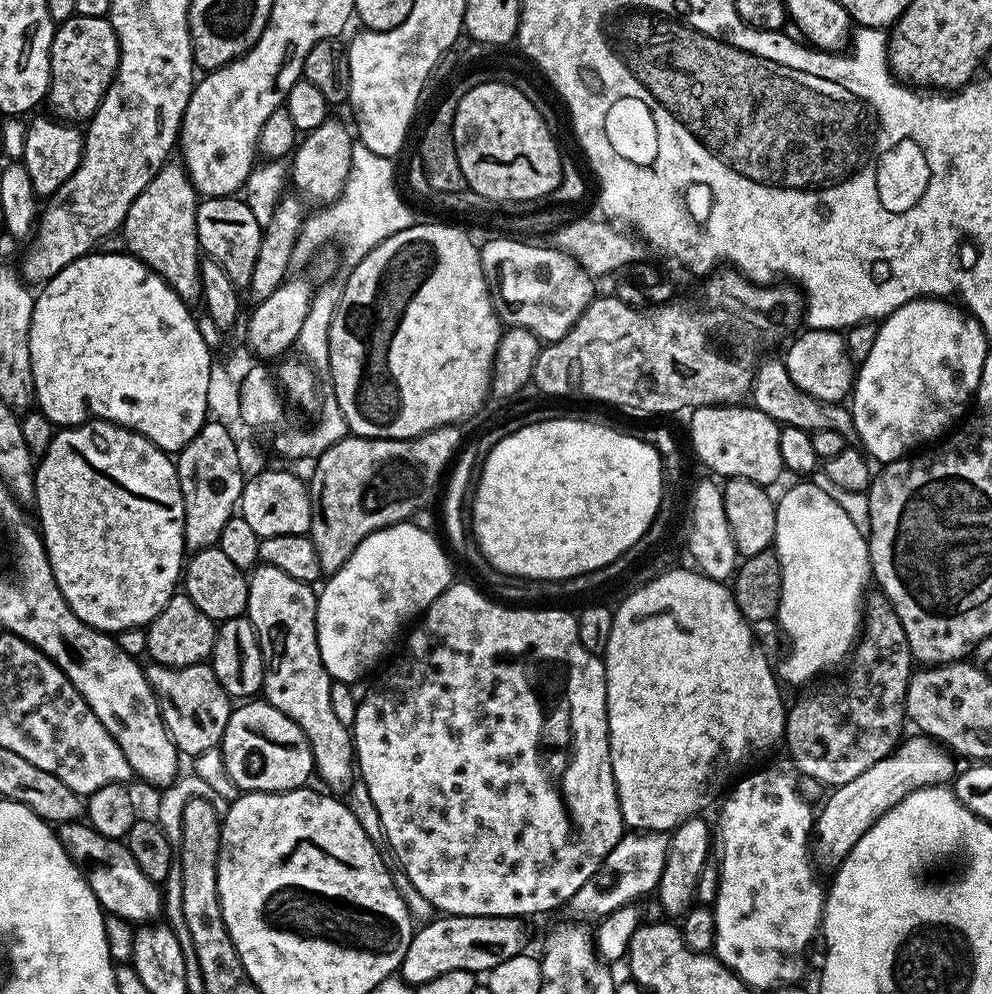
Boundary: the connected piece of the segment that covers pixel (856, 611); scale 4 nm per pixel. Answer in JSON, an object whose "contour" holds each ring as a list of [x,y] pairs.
{"contour":[[[815,482],[796,483],[800,484],[786,489],[784,497],[779,497],[776,500],[776,538],[774,541],[774,551],[780,560],[781,566],[781,598],[778,623],[780,622],[781,630],[788,635],[788,657],[781,662],[780,668],[778,664],[778,676],[781,681],[789,680],[792,684],[804,684],[807,680],[814,679],[819,672],[826,671],[831,664],[836,664],[839,660],[847,661],[849,659],[850,653],[853,651],[854,645],[862,632],[862,613],[866,599],[866,589],[869,587],[869,585],[867,586],[868,580],[870,584],[870,565],[868,562],[868,541],[865,533],[860,532],[858,526],[854,526],[854,522],[850,522],[846,510],[842,510],[842,506],[838,506],[838,502],[834,502],[834,498],[830,498],[830,494],[826,494],[826,490],[819,488]]]}

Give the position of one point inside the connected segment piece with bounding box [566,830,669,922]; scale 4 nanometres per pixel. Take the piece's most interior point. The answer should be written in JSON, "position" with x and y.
{"position":[634,868]}

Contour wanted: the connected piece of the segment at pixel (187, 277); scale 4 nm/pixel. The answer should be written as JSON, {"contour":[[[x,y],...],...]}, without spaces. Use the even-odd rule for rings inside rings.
{"contour":[[[169,162],[164,164],[154,174],[148,183],[148,191],[138,194],[132,203],[133,210],[126,214],[122,225],[124,240],[127,251],[136,256],[150,270],[154,270],[167,284],[172,287],[185,302],[199,301],[202,296],[202,285],[200,282],[200,261],[201,253],[198,251],[196,242],[196,206],[198,203],[198,193],[196,187],[192,185],[192,180],[188,177],[183,163]],[[156,196],[156,212],[139,212],[139,208],[144,208],[148,204],[148,199]]]}

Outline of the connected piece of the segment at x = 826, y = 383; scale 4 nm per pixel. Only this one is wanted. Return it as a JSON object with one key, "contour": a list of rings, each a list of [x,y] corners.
{"contour":[[[808,328],[789,346],[788,353],[783,353],[782,359],[798,390],[831,404],[849,399],[854,383],[854,361],[848,353],[848,341],[840,332]]]}

